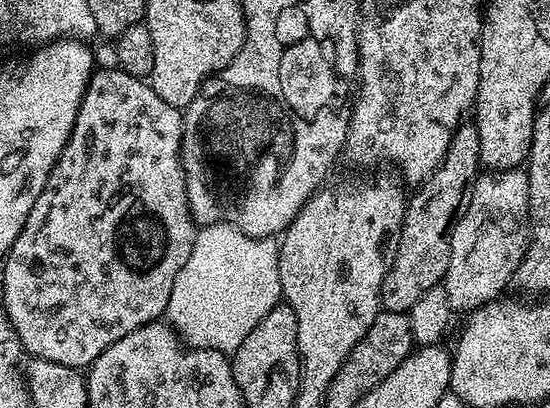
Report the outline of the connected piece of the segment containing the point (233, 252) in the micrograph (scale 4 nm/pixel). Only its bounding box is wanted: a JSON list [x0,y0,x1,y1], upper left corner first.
[164,222,283,356]

